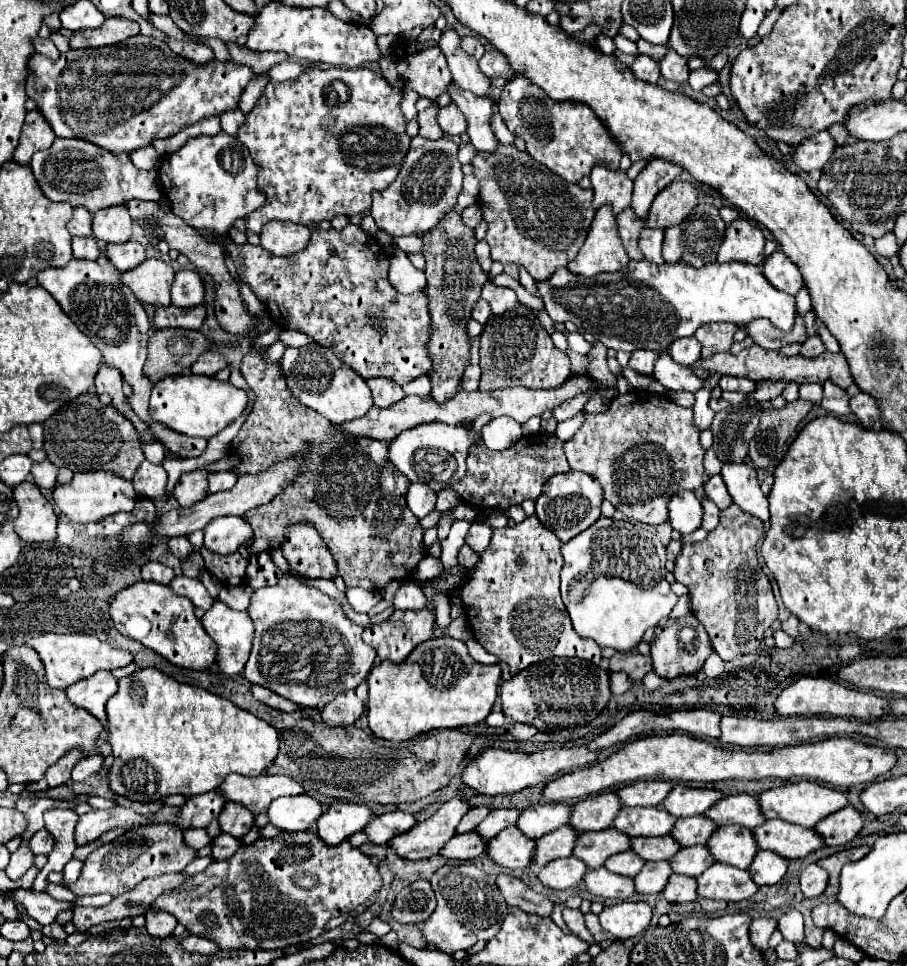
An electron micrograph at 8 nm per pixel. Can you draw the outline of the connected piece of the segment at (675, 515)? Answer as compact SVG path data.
M679 491L669 501L669 521L673 529L687 535L701 527L701 503L693 491Z

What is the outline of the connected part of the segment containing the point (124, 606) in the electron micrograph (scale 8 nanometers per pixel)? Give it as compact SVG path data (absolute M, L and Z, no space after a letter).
M139 581L115 595L109 613L121 635L143 643L181 669L203 671L215 663L217 645L213 643L213 639L209 639L193 609L193 603L173 593L171 587Z

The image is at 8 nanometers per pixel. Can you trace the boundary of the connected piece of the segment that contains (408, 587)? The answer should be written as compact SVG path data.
M407 579L401 583L399 591L395 593L395 599L393 599L393 607L395 609L423 609L427 603L419 583L415 579Z

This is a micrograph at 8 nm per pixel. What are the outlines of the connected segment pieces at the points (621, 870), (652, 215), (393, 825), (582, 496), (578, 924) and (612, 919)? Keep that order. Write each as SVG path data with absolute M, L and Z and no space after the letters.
M625 851L625 853L617 853L613 857L609 857L605 861L605 867L617 875L625 875L625 877L635 877L641 867L645 865L645 861L633 853L633 851Z
M675 181L657 193L647 215L647 225L667 229L675 223L681 223L695 205L697 189L691 183Z
M393 811L393 813L385 813L385 815L375 817L365 827L365 833L373 843L383 845L383 843L389 843L393 837L409 831L415 823L417 823L415 815L405 813L405 811Z
M569 471L569 473L553 475L549 481L545 481L543 493L535 501L535 509L537 509L535 513L549 531L553 531L563 543L567 543L601 517L601 501L603 501L603 491L597 479L581 471Z
M563 907L563 921L565 921L565 925L571 929L573 935L577 935L577 937L581 937L581 939L585 939L585 941L589 941L589 943L595 943L593 937L591 937L591 933L589 933L587 927L585 927L583 913L581 913L579 909Z
M623 901L599 913L601 927L619 941L639 937L651 923L651 907L643 901Z

